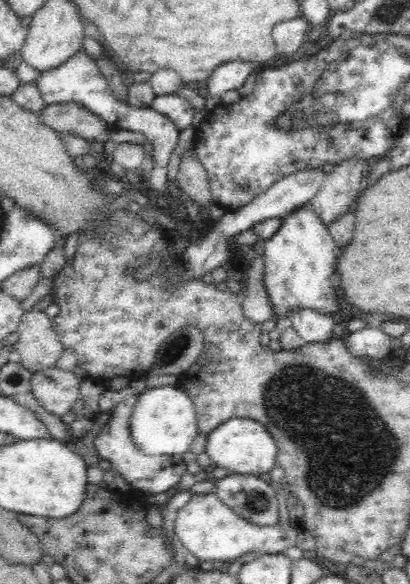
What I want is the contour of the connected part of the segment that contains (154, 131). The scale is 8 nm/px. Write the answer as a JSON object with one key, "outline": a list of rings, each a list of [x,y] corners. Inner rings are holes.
{"outline":[[[84,49],[78,51],[60,66],[41,72],[34,84],[47,105],[67,102],[78,103],[98,118],[106,121],[106,125],[110,126],[111,131],[129,130],[144,134],[146,141],[153,146],[151,155],[154,159],[154,168],[149,174],[151,187],[169,190],[166,183],[166,166],[170,160],[170,153],[176,148],[180,131],[166,115],[159,113],[151,106],[138,108],[130,106],[127,102],[120,102],[114,97],[107,88],[106,78],[100,73],[96,61],[87,55]]]}

